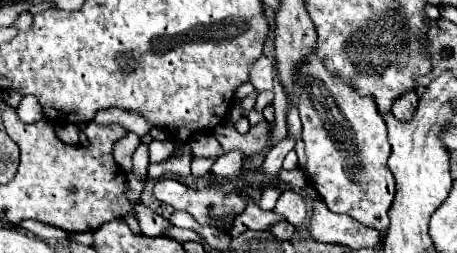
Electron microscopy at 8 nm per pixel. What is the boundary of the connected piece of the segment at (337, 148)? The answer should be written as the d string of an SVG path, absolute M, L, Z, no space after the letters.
M316 54L300 66L296 94L312 186L332 212L348 214L364 226L386 232L390 224L388 210L394 200L394 176L386 166L390 144L386 122L376 112L376 104L368 96L356 96L338 76L328 76Z

